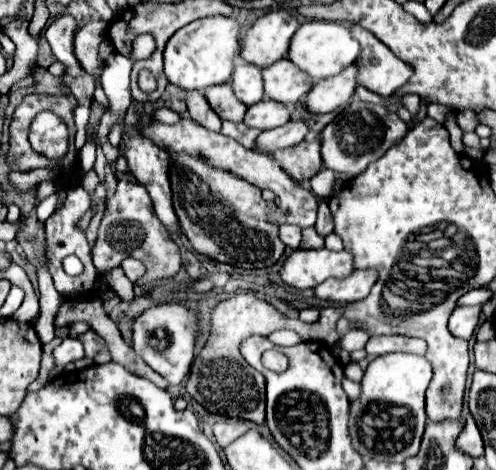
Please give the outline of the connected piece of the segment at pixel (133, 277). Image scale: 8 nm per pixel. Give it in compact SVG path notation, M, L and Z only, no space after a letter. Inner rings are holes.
M129 256L122 261L122 269L124 269L126 277L128 277L132 283L136 283L136 281L144 275L144 263L132 256Z

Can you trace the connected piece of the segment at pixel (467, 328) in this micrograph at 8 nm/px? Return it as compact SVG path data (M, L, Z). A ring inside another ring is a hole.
M474 305L474 307L456 307L450 315L450 321L448 321L448 329L454 337L460 337L460 339L470 339L476 325L478 325L478 317L480 317L480 305Z

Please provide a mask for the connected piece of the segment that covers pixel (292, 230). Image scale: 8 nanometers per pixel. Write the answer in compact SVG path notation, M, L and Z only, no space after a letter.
M282 225L280 227L280 239L290 249L298 249L300 247L300 235L302 235L300 227L294 227L294 225Z

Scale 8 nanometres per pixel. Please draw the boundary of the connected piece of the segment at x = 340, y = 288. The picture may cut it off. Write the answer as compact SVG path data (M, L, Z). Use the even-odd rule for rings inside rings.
M374 269L354 271L344 279L328 279L316 287L316 297L328 303L354 303L368 297L372 285L376 283Z

